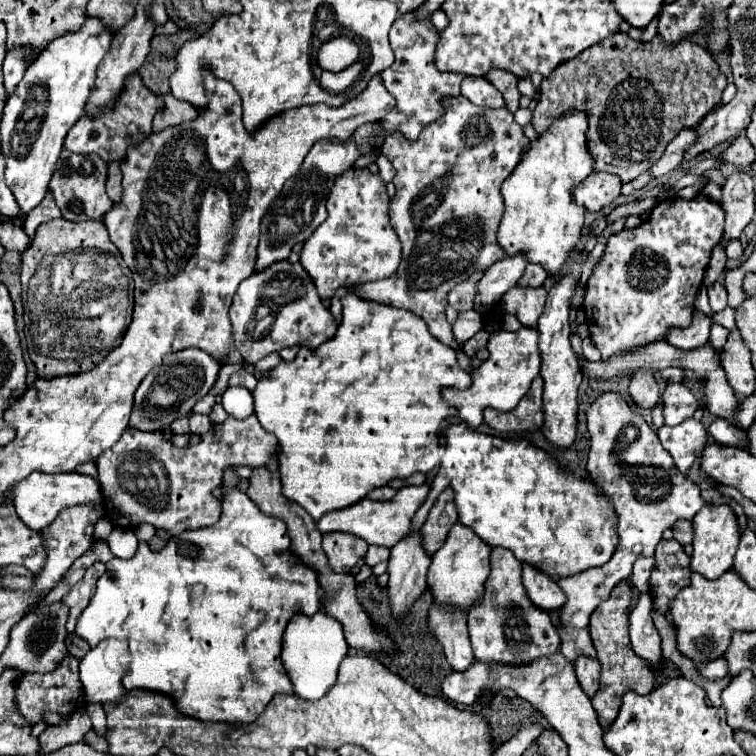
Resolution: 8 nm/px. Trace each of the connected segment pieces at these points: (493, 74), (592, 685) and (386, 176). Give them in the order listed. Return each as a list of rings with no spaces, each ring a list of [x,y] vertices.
[[[490,69],[486,79],[504,95],[506,107],[514,113],[518,109],[518,99],[520,99],[520,91],[516,87],[518,85],[518,77],[514,77],[514,73],[506,73],[502,69]]]
[[[578,657],[574,661],[578,681],[588,697],[592,697],[600,687],[600,661],[598,657]]]
[[[378,155],[378,159],[376,159],[376,165],[380,167],[380,175],[382,175],[382,179],[384,179],[386,183],[394,179],[394,167],[390,165],[390,161],[388,161],[384,155]]]

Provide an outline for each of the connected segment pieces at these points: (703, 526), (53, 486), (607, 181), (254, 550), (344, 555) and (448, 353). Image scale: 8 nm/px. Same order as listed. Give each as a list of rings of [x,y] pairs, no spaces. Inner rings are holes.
[[[728,505],[704,507],[698,511],[698,517],[694,517],[692,523],[696,531],[694,531],[694,543],[692,543],[694,551],[692,551],[690,567],[694,567],[694,571],[704,575],[706,579],[716,579],[728,569],[732,569],[732,559],[740,541],[740,527],[734,511]]]
[[[32,473],[26,481],[20,481],[12,489],[12,499],[18,517],[30,527],[30,529],[44,529],[50,525],[62,509],[70,509],[74,505],[92,505],[92,507],[102,507],[104,497],[100,483],[90,477],[90,475],[80,475],[80,473],[62,473],[62,475],[46,475],[46,473]]]
[[[594,171],[576,187],[574,199],[588,211],[600,211],[620,195],[620,189],[622,181],[618,181],[618,177],[614,177],[612,173]]]
[[[222,489],[222,491],[224,491],[222,517],[216,525],[202,527],[202,529],[190,529],[190,531],[184,531],[178,537],[170,537],[168,545],[162,551],[152,551],[148,547],[148,543],[140,543],[134,557],[110,559],[106,563],[106,567],[108,567],[106,573],[96,583],[96,593],[90,599],[90,605],[78,617],[76,635],[86,639],[90,643],[90,647],[96,647],[102,639],[108,639],[108,637],[122,637],[122,639],[128,641],[130,653],[126,657],[122,657],[122,663],[124,663],[124,669],[126,669],[122,685],[128,691],[130,689],[154,689],[154,691],[168,693],[170,697],[174,697],[178,711],[182,711],[188,717],[200,719],[200,721],[250,723],[264,711],[266,703],[276,693],[292,693],[292,683],[290,683],[286,669],[282,665],[282,637],[284,637],[286,625],[288,625],[292,615],[296,615],[296,613],[314,615],[320,609],[320,599],[318,599],[320,595],[318,595],[316,573],[290,555],[290,539],[286,535],[284,521],[264,515],[254,503],[250,503],[250,499],[244,491],[228,491],[228,489]]]
[[[326,533],[322,549],[336,573],[350,573],[352,567],[366,555],[368,543],[352,533]]]
[[[346,293],[342,297],[342,325],[338,327],[334,339],[322,343],[318,349],[306,349],[300,347],[298,355],[294,361],[282,361],[272,369],[270,379],[258,379],[256,389],[252,391],[254,395],[254,411],[262,427],[272,433],[278,443],[280,443],[280,473],[282,473],[282,491],[290,501],[296,501],[300,507],[308,509],[308,513],[318,521],[324,513],[344,509],[348,505],[354,505],[356,501],[364,499],[372,489],[386,485],[390,479],[408,479],[414,473],[430,473],[434,467],[440,467],[442,460],[445,458],[447,442],[438,442],[438,426],[444,417],[452,415],[454,411],[446,405],[446,401],[440,397],[442,387],[458,387],[466,389],[470,385],[470,375],[458,367],[456,353],[452,347],[440,343],[430,331],[426,329],[426,323],[406,311],[406,309],[396,309],[390,305],[374,305],[374,301],[362,301],[358,293]]]

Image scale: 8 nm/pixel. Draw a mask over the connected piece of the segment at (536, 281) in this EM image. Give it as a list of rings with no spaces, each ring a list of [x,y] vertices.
[[[528,265],[524,275],[520,277],[518,285],[530,285],[530,287],[540,287],[548,279],[548,273],[542,269],[542,265]]]

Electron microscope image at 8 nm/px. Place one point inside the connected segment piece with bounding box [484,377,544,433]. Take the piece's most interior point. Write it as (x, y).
(527, 416)

